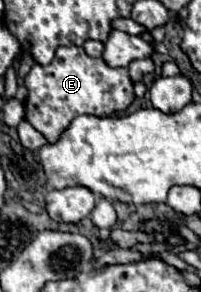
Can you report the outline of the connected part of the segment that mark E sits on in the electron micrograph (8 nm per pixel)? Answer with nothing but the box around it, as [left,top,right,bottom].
[25,46,133,142]

